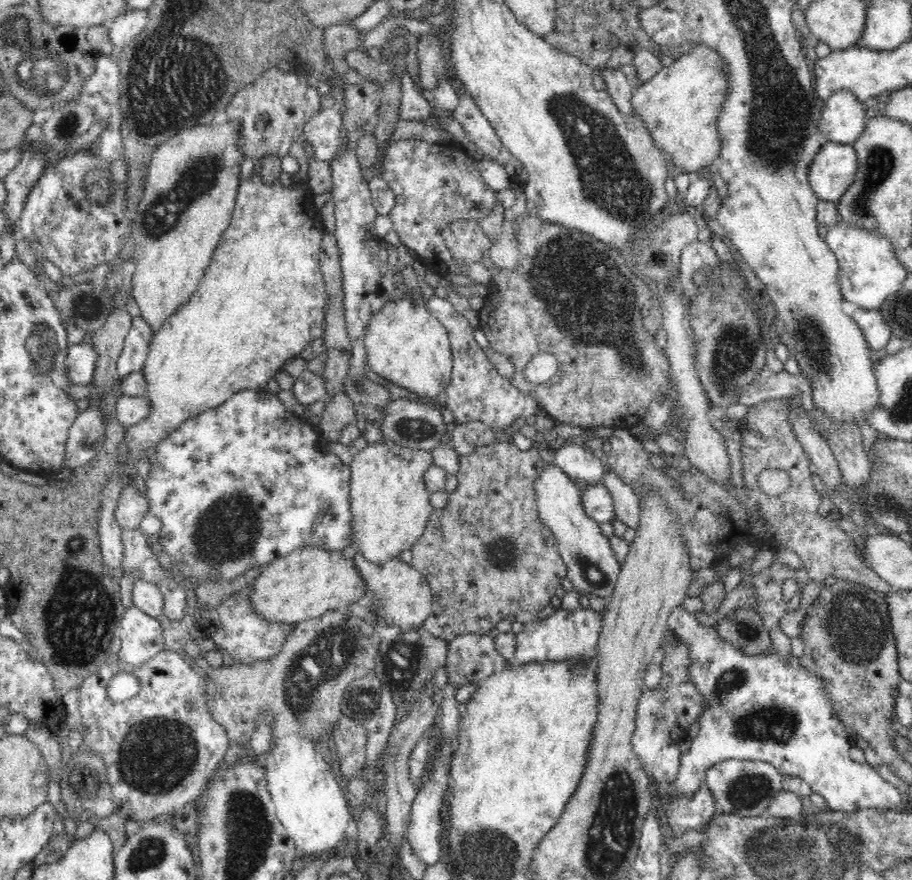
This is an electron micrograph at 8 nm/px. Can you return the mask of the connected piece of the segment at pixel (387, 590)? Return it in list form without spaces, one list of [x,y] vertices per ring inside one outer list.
[[[356,554],[353,558],[356,569],[360,572],[362,579],[366,581],[366,591],[370,590],[373,594],[374,608],[376,614],[387,623],[390,627],[400,627],[404,633],[417,630],[424,624],[423,622],[428,618],[432,608],[432,591],[426,577],[415,570],[411,564],[406,564],[400,557],[392,558],[389,562],[379,566],[368,562],[362,554]]]

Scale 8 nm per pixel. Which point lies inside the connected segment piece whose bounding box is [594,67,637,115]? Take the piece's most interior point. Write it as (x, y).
(622, 92)

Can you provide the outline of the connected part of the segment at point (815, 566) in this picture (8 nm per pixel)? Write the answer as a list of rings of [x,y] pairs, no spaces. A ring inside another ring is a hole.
[[[788,399],[762,400],[746,409],[746,416],[738,423],[746,490],[737,486],[726,489],[694,467],[680,472],[677,479],[673,478],[664,469],[654,468],[650,463],[650,453],[626,428],[614,428],[614,434],[609,438],[611,452],[606,462],[624,484],[632,487],[641,508],[648,487],[661,491],[663,502],[681,521],[681,534],[695,571],[726,562],[738,544],[749,544],[756,548],[768,546],[774,555],[782,545],[786,545],[800,556],[808,578],[817,584],[822,585],[826,578],[833,576],[838,581],[856,582],[881,593],[888,594],[895,590],[854,553],[852,540],[840,529],[838,522],[818,514],[823,498],[812,483],[810,459],[792,429]],[[767,469],[781,469],[789,474],[791,482],[784,496],[770,498],[760,486],[760,476]],[[761,518],[767,522],[757,521]]]

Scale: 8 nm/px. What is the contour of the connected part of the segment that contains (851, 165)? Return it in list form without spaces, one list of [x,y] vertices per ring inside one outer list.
[[[826,141],[808,168],[808,182],[820,200],[837,202],[858,172],[854,146]]]

